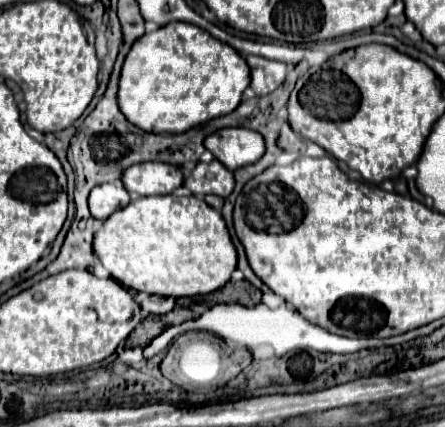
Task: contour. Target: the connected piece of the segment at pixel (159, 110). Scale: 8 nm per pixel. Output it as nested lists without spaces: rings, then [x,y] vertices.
[[[175,21],[159,27],[153,33],[141,35],[133,43],[121,69],[117,103],[125,119],[135,127],[141,127],[143,131],[185,133],[201,123],[207,123],[211,119],[231,113],[241,103],[241,95],[247,87],[249,87],[249,69],[245,67],[245,59],[237,51],[213,39],[201,27]]]

